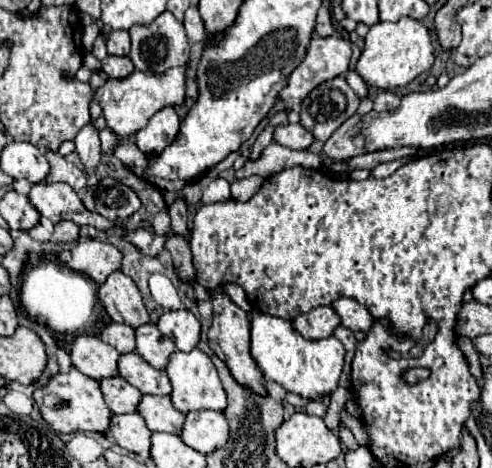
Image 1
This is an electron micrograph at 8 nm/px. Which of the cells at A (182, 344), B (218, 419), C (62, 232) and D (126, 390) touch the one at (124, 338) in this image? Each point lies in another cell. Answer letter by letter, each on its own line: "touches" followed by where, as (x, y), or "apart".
A: apart
B: apart
C: apart
D: apart

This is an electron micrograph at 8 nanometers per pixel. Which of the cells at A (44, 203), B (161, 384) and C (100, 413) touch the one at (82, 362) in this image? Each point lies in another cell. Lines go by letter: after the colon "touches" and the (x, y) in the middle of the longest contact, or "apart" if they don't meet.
A: apart
B: touches (117, 365)
C: touches (85, 375)

